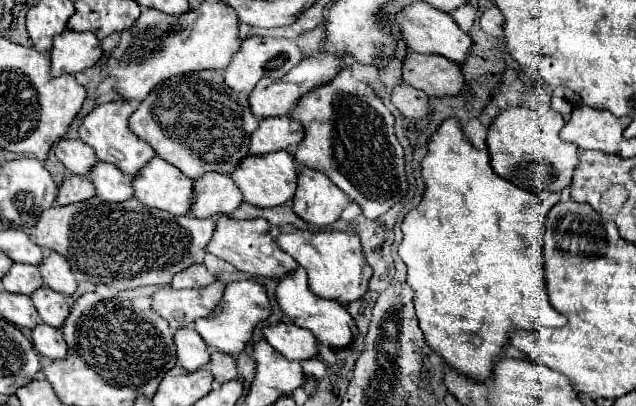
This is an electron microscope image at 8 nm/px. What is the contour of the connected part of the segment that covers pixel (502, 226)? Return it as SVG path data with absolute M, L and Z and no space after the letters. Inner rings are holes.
M447 118L441 122L441 126L429 136L427 140L427 154L421 162L421 176L425 180L425 192L423 192L423 200L419 206L415 206L401 224L403 230L403 242L399 246L399 256L407 266L407 284L413 288L415 296L413 296L413 306L419 318L419 326L425 334L427 344L443 356L443 360L453 366L455 370L467 374L473 380L485 380L491 376L493 370L493 362L497 360L497 354L501 352L501 348L507 344L509 334L519 326L523 330L537 330L537 328L561 328L567 324L567 318L563 318L555 308L551 308L549 298L547 298L547 282L545 282L545 258L543 258L543 244L545 235L545 218L547 212L559 202L561 192L527 192L517 188L515 184L503 180L499 174L493 172L493 168L489 166L489 152L487 150L479 150L475 148L467 136L461 130L461 122L457 122L455 118Z

